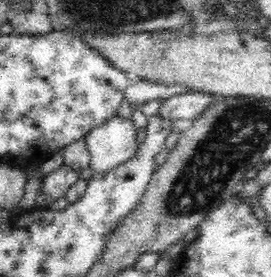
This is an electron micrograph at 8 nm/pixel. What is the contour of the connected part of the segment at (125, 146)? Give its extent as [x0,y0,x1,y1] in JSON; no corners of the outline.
[84,113,138,176]

